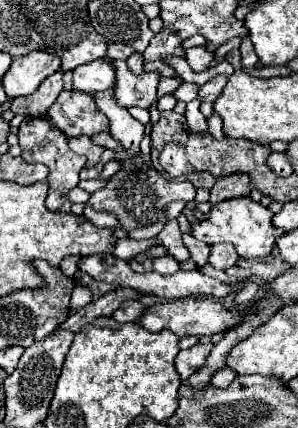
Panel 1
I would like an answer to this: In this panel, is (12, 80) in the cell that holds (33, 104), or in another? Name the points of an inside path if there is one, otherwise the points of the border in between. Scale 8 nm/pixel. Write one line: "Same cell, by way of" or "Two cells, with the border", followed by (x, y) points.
Two cells, with the border (11, 100), (16, 97), (32, 95), (50, 75), (56, 74), (61, 70)

